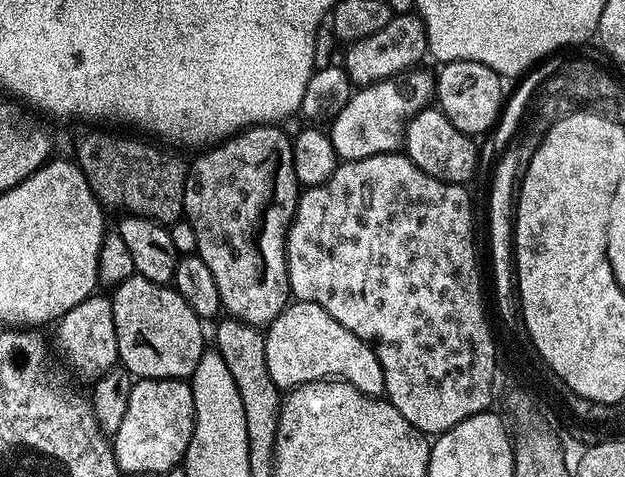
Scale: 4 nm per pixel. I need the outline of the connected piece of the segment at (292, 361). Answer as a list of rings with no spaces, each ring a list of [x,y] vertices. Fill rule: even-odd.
[[[306,300],[290,303],[268,325],[264,333],[267,369],[281,390],[292,390],[301,384],[336,378],[354,384],[364,396],[385,396],[383,366],[366,341],[351,334],[323,306]]]

